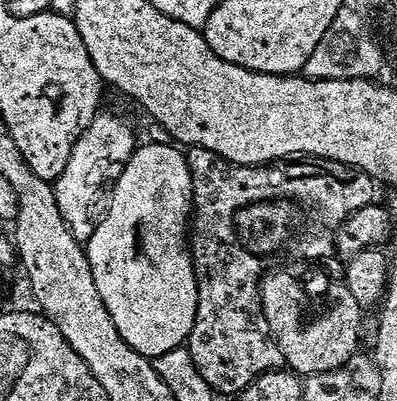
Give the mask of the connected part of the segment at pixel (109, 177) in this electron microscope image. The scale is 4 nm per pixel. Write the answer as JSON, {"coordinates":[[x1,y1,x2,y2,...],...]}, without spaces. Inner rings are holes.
{"coordinates":[[96,114,95,118,84,127,83,134,79,136,69,157,65,173,61,173,61,177,53,183,61,213,76,237,90,236,93,230,91,214,94,213,103,190,105,195,108,188,118,181,137,150,135,131,131,128,130,121,122,119,119,115,103,114]]}

